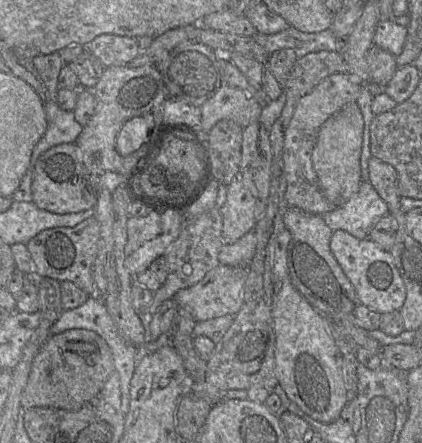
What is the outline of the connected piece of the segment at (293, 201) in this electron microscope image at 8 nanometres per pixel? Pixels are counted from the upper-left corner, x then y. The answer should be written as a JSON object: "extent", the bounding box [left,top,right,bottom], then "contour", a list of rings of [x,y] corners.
{"extent":[282,73,362,215],"contour":[[[335,73],[323,79],[310,93],[299,100],[285,132],[282,155],[287,183],[285,201],[288,207],[316,215],[324,215],[337,208],[322,193],[312,164],[312,152],[322,124],[346,104],[356,101],[361,88],[362,85],[352,82],[345,73]]]}

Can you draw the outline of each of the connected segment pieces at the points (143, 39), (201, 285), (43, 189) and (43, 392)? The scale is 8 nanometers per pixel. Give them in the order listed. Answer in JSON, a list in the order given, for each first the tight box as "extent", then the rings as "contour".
[{"extent":[85,34,154,68],"contour":[[[104,34],[87,44],[85,49],[97,57],[106,68],[125,66],[147,50],[153,40],[154,38],[149,36],[126,37]]]},{"extent":[172,265,247,322],"contour":[[[221,265],[209,271],[197,284],[183,289],[172,298],[179,309],[188,310],[197,322],[206,321],[224,315],[236,315],[243,304],[243,292],[247,266]]]},{"extent":[31,144,97,214],"contour":[[[60,144],[43,153],[36,161],[31,188],[32,202],[54,214],[79,213],[97,205],[97,193],[90,186],[90,175],[75,144]]]},{"extent":[21,329,114,411],"contour":[[[72,329],[50,336],[33,360],[21,396],[22,410],[51,407],[78,411],[101,391],[114,370],[111,350],[97,333]]]}]

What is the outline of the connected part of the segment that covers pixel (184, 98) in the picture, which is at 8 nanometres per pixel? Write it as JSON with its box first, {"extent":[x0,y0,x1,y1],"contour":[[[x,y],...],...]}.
{"extent":[156,42,222,107],"contour":[[[197,42],[181,43],[156,67],[162,76],[168,99],[174,101],[201,107],[222,86],[218,53],[204,44]]]}

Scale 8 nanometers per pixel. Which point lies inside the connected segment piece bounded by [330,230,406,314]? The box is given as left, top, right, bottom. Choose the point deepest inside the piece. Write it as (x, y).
(370, 268)

